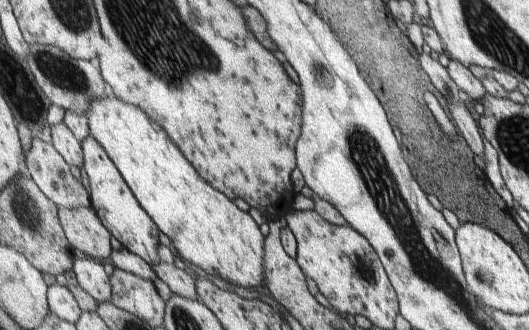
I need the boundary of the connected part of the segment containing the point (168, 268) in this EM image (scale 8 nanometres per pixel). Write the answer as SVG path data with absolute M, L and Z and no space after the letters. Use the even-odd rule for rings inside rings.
M165 262L153 264L152 268L173 293L189 299L200 299L196 280L187 269L179 269L177 265Z

